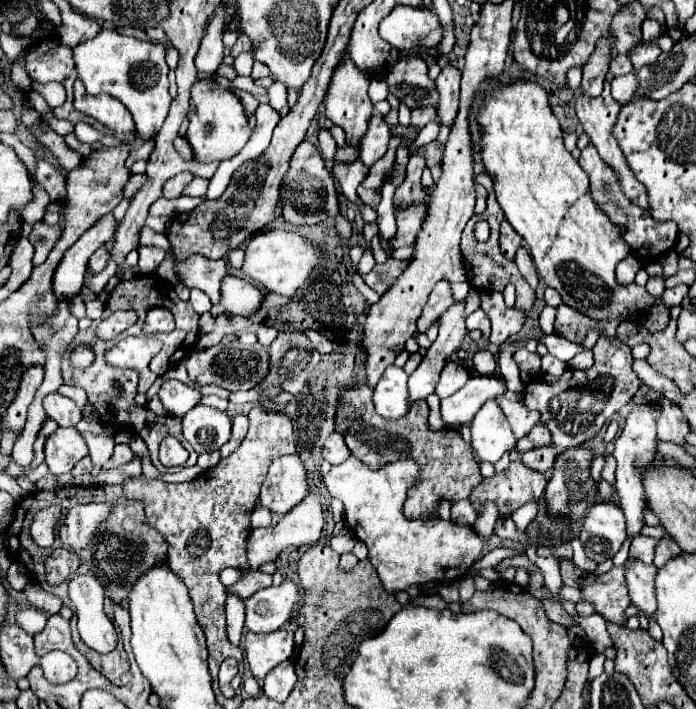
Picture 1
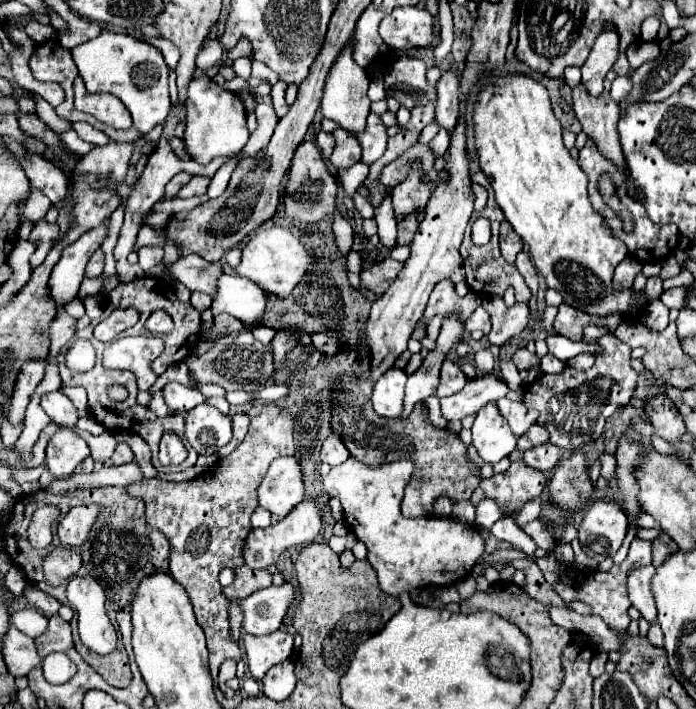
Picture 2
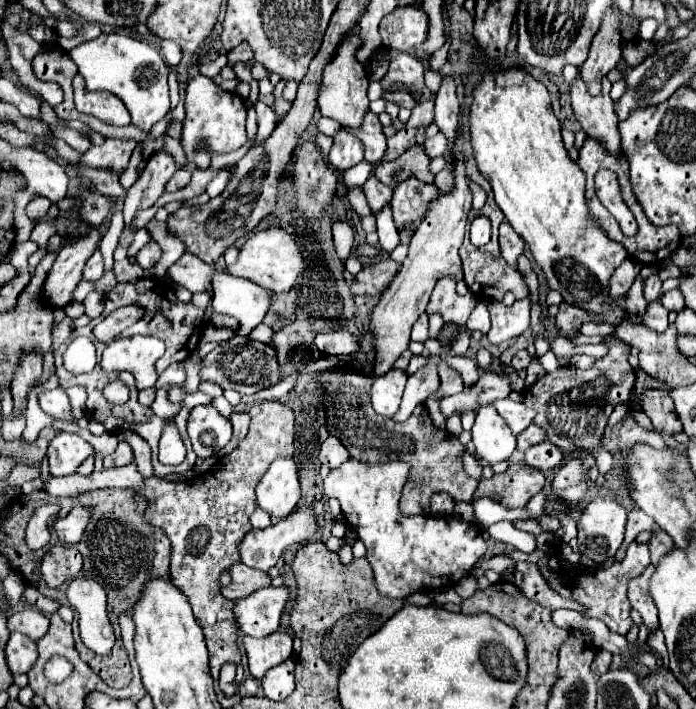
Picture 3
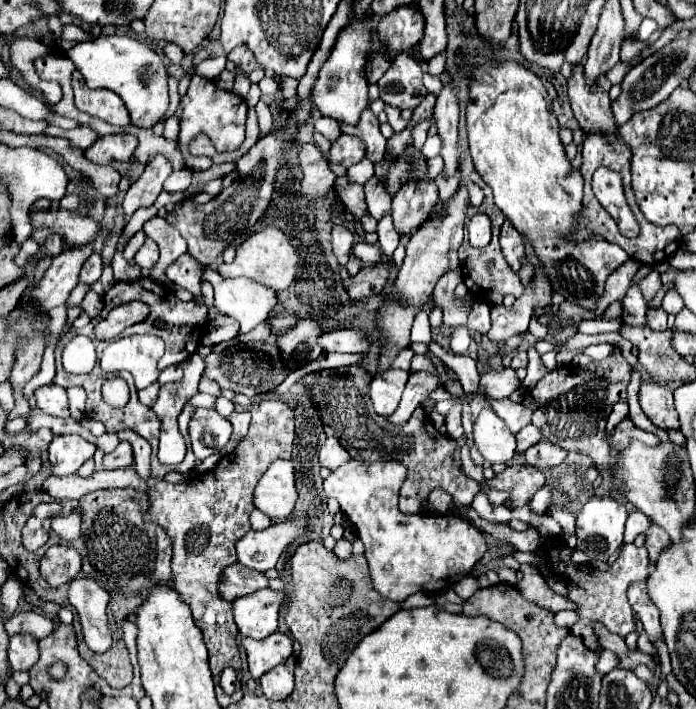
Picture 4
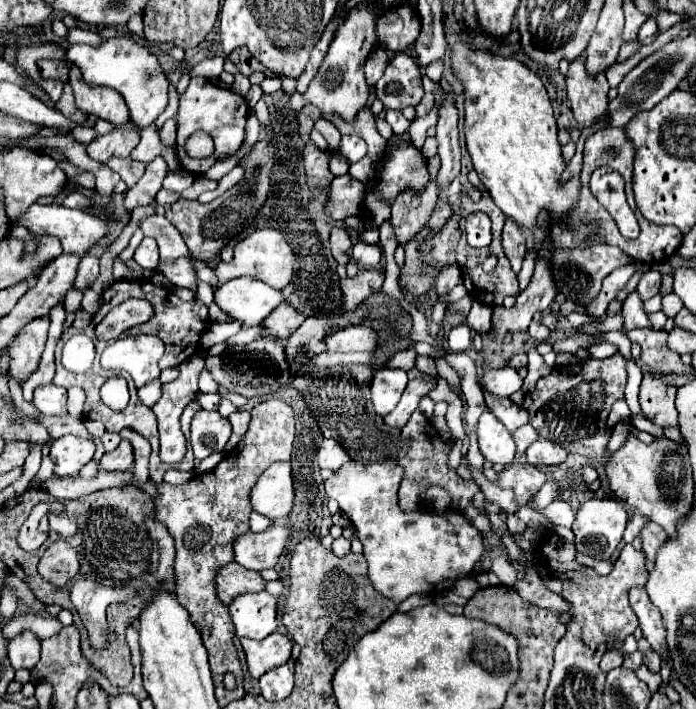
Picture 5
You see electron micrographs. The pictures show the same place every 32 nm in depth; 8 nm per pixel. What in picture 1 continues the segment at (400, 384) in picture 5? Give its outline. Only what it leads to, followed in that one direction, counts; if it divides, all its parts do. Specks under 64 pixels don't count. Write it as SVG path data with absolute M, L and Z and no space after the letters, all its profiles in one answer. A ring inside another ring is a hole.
M394 364L388 366L374 388L376 412L384 418L398 420L408 414L408 374Z

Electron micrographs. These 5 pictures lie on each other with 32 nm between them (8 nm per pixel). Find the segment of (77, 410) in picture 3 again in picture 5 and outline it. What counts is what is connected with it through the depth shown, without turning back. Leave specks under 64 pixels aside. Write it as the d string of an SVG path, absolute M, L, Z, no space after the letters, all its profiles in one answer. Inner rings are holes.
M68 388L68 414L72 418L82 418L84 400L86 400L86 394L82 388Z

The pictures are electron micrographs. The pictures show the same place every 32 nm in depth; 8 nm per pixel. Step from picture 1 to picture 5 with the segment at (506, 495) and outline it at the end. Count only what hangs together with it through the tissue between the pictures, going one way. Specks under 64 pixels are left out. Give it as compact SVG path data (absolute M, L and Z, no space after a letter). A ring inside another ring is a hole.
M512 464L498 474L496 484L500 488L510 488L516 496L516 502L524 506L532 500L532 496L542 488L544 482L546 482L546 476L536 466Z

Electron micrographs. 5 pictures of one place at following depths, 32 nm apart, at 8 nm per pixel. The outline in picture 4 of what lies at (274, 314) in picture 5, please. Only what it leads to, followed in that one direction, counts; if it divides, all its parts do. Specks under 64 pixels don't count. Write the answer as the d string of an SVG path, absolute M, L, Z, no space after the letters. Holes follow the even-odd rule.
M278 312L278 314L272 318L272 332L274 332L274 334L278 334L278 332L286 332L286 330L292 328L296 322L298 322L296 316L286 314L286 312Z

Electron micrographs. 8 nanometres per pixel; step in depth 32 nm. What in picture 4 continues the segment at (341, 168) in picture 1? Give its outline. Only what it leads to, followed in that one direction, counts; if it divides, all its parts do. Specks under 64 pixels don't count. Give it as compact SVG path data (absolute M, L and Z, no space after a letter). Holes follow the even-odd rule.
M358 162L358 164L350 166L348 172L346 172L348 182L352 182L352 184L364 184L372 174L374 174L372 162Z

